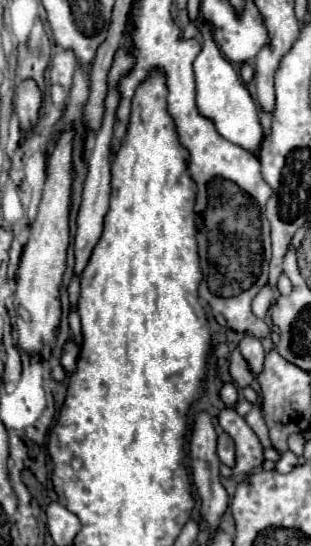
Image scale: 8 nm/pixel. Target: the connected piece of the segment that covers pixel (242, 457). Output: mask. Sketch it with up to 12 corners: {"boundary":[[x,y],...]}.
{"boundary":[[235,409],[219,425],[235,441],[235,477],[259,469],[263,445]]}

